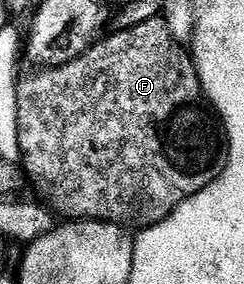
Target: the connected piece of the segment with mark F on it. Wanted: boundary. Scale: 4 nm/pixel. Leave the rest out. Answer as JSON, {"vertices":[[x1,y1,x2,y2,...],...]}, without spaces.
{"vertices":[[161,17,149,19,135,27,124,27,115,32,115,35,110,35,107,39,99,38,97,42,87,47,83,55,76,57,76,61,63,67,39,70,34,73,38,75,24,81,22,79,17,84,20,167,25,178,26,175,30,178,35,193,39,195,37,198,53,214,55,211,56,214,63,215,63,220,99,219,127,229,145,229,164,221,185,199,212,185,212,181,216,181,222,174,228,151,224,146,224,135,220,130,219,120,209,110,202,111,202,103,204,107,202,83,198,80,198,71,194,67,193,58,188,54,187,48,185,51,178,44,181,42,170,31,165,20]]}

